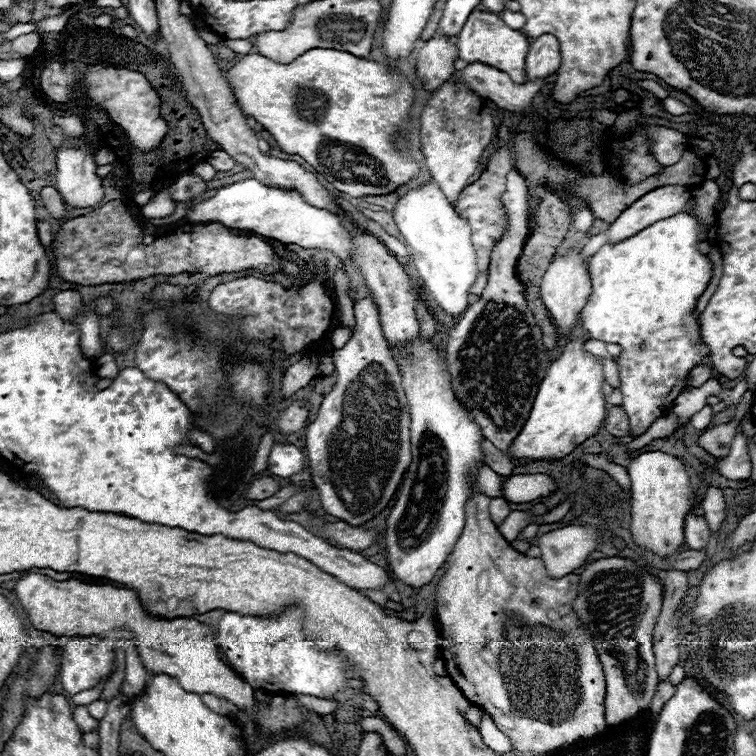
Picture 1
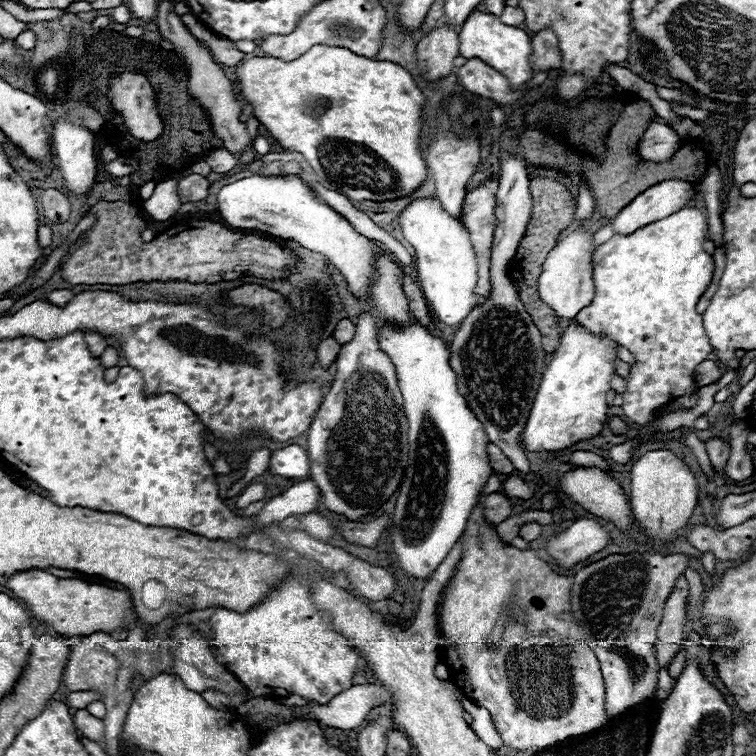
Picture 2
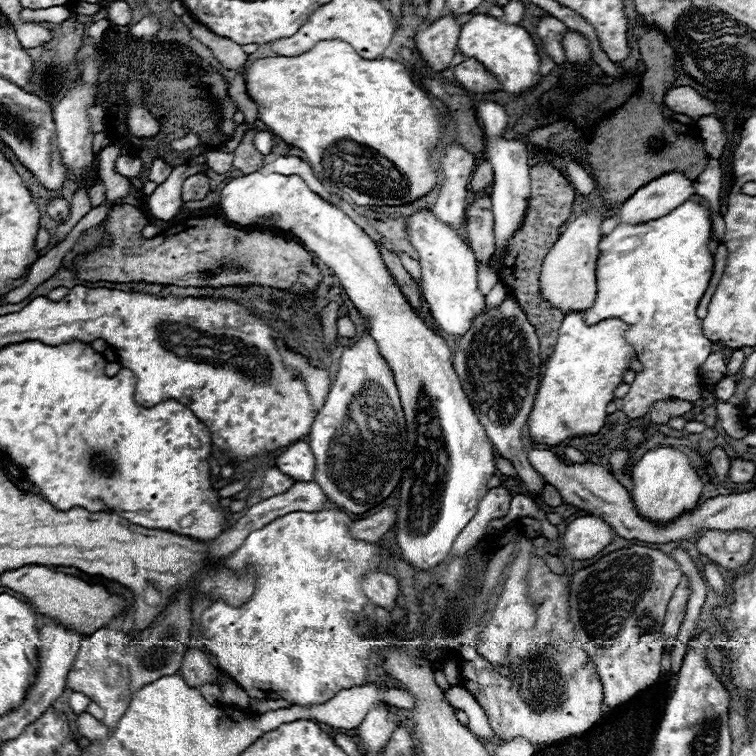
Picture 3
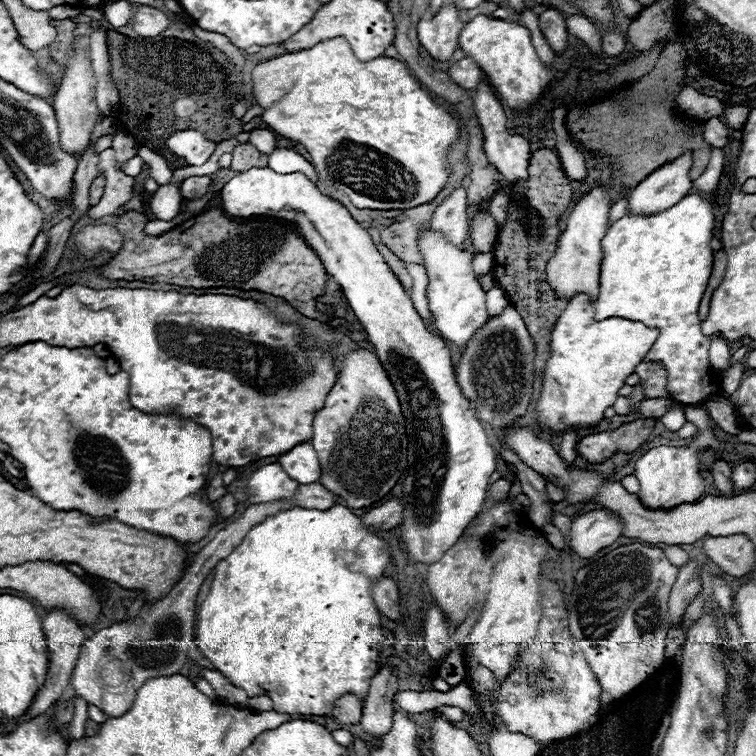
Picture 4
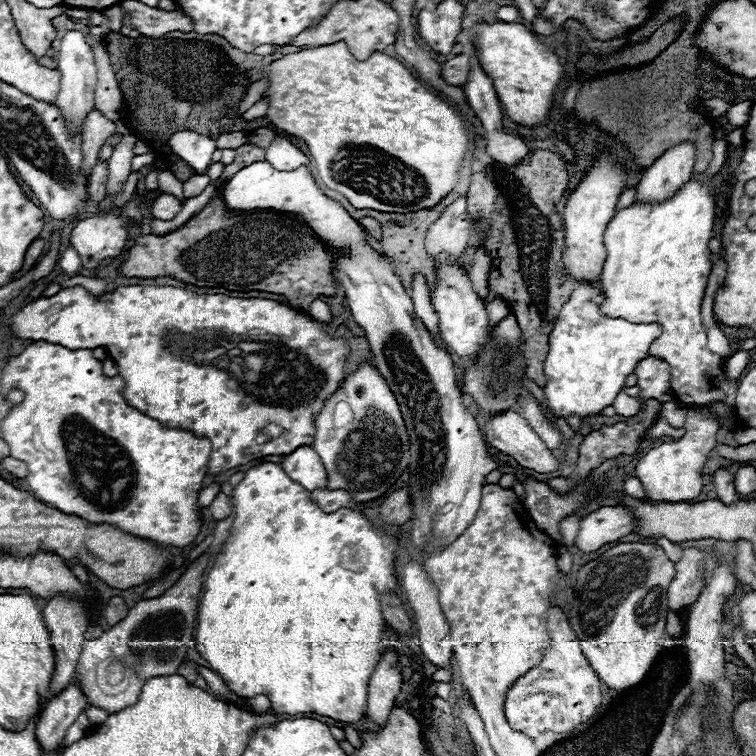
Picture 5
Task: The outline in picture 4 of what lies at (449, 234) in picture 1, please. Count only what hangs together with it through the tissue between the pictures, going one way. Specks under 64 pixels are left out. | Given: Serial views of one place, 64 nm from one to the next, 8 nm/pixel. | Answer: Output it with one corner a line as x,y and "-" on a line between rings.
426,230
420,236
420,250
424,254
426,274
428,274
428,302
436,318
434,326
446,342
452,342
456,348
464,348
468,340
488,322
488,312
484,306
484,290
474,278
472,254
452,244
446,244
440,234

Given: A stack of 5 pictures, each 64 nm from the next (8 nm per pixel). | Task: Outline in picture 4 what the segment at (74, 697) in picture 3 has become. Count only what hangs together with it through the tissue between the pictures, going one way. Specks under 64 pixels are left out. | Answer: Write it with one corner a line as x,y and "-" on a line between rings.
78,696
78,698
76,698
76,712
74,712
74,718
72,718
70,728
68,728
68,738
70,738
70,740
84,738
84,726
86,726
86,720
88,720
86,708
88,708
88,702

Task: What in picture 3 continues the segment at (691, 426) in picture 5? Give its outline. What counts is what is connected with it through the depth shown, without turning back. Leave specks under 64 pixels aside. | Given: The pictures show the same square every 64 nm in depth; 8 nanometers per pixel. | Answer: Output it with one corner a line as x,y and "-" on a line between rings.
656,448
646,452
632,468
632,480
632,500
636,500
636,508
640,508
640,514
648,516
650,520
672,520
684,510
696,508
702,494
702,478
696,474
690,458
674,448

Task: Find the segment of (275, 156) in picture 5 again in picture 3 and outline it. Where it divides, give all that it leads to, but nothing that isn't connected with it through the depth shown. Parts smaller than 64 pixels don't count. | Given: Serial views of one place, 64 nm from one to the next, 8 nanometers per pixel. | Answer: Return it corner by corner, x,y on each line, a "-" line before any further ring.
280,156
280,158
276,158
276,160
272,162
272,170
274,170
274,172
284,172
284,176
298,174
298,176
302,176
302,178
308,182
308,186
310,186
314,192
318,192
320,196
324,196
328,202
334,202
334,204
340,202
338,196
328,194
328,192
324,190
322,182
316,178
314,170
312,170
304,160
300,160
298,156

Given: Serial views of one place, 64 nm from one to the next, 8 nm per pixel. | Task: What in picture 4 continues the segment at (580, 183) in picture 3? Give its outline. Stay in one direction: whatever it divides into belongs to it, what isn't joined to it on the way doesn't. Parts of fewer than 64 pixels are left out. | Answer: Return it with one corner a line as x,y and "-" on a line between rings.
561,106
555,108
552,116
553,131
556,141
556,150
560,156
560,162
564,164
564,172
572,180
582,180
586,176
586,166
584,166
584,156
582,152
574,146
565,127
565,120
568,114
568,107

